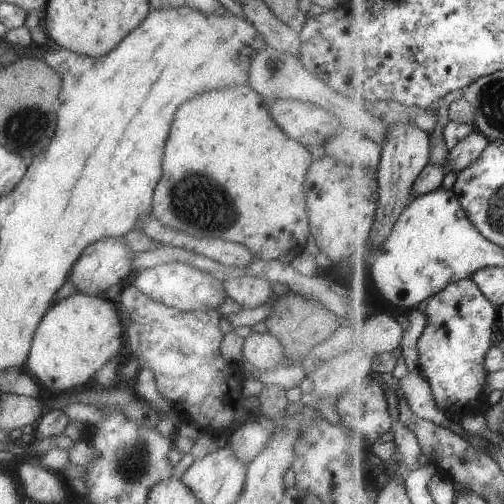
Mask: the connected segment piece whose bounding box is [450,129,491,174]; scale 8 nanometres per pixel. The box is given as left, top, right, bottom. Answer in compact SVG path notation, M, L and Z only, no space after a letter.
M479 130L471 131L459 144L450 150L451 167L455 174L459 174L473 161L479 160L483 151L491 141Z

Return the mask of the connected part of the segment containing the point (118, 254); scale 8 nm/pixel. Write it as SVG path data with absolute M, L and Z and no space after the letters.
M110 234L107 237L93 241L90 245L85 246L77 262L73 264L73 270L69 272L69 281L77 293L90 297L105 297L105 290L113 284L121 283L123 278L129 276L132 271L130 267L132 259L131 250L125 245L123 237L117 237Z

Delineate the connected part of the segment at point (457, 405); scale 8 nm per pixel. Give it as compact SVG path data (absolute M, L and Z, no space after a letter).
M472 278L448 284L441 292L424 300L417 308L428 316L427 326L418 340L419 364L431 385L435 402L446 414L446 418L453 423L459 423L465 414L479 414L481 401L487 400L483 391L488 373L484 360L488 350L494 346L493 328L499 323L499 308L489 300Z

